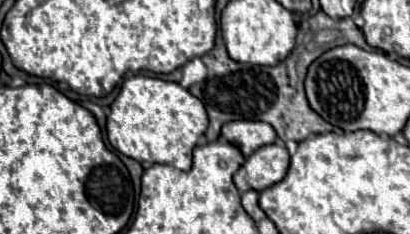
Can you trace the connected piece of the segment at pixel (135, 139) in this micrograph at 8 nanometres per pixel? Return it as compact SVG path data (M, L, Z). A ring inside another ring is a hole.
M134 75L124 81L118 97L110 105L106 135L116 151L138 163L166 163L188 171L192 167L192 149L206 127L206 109L188 89L158 77Z

